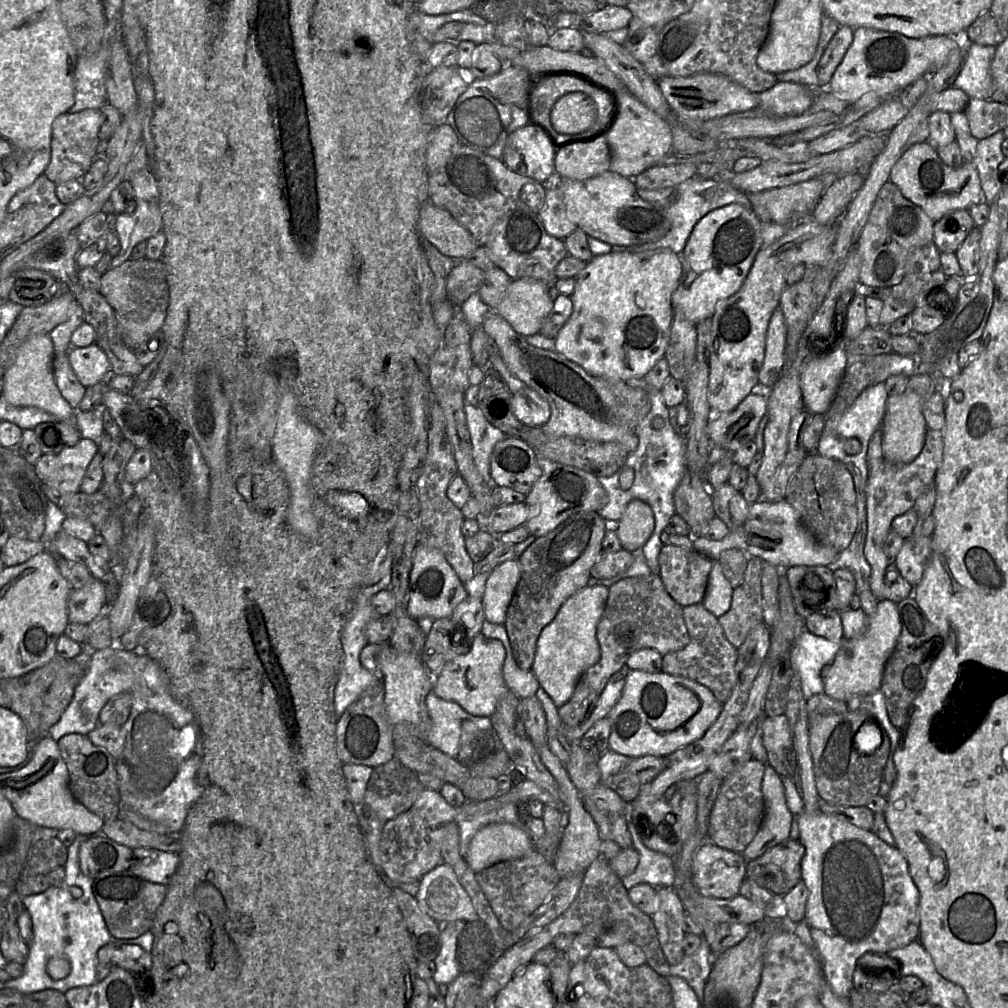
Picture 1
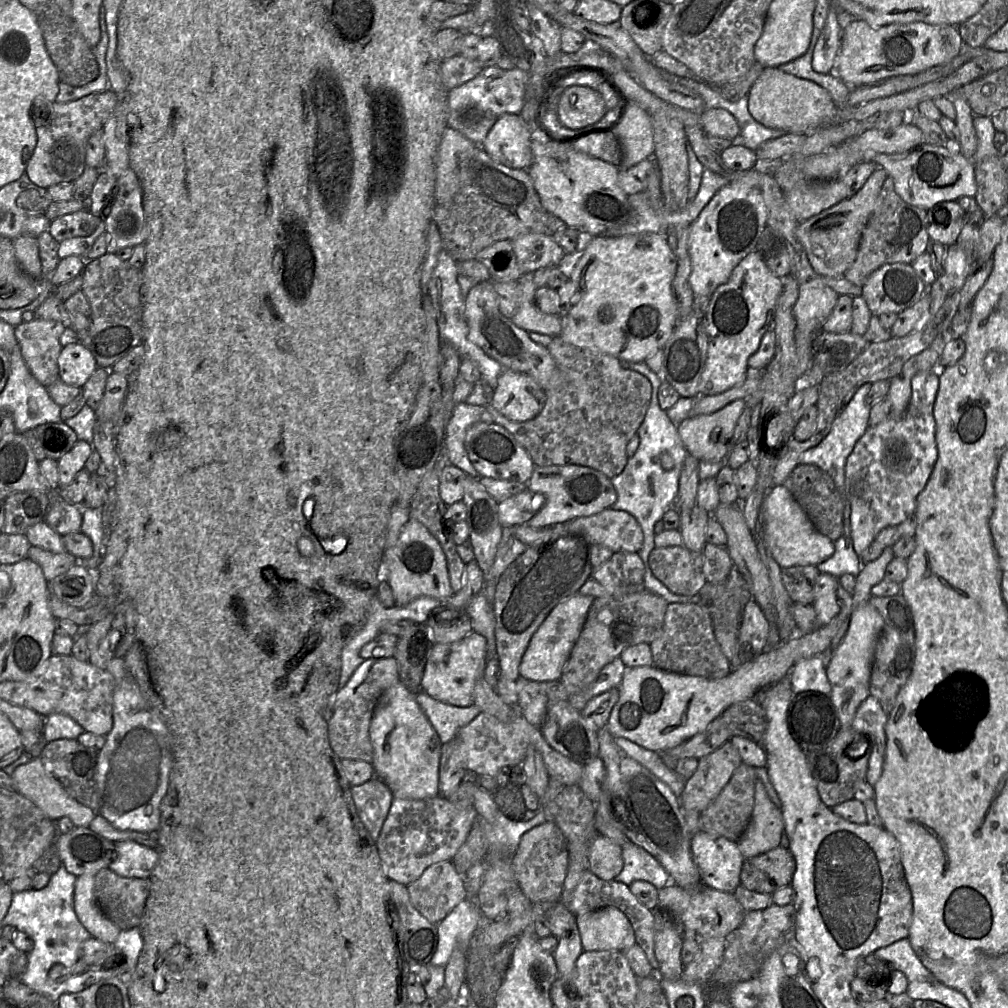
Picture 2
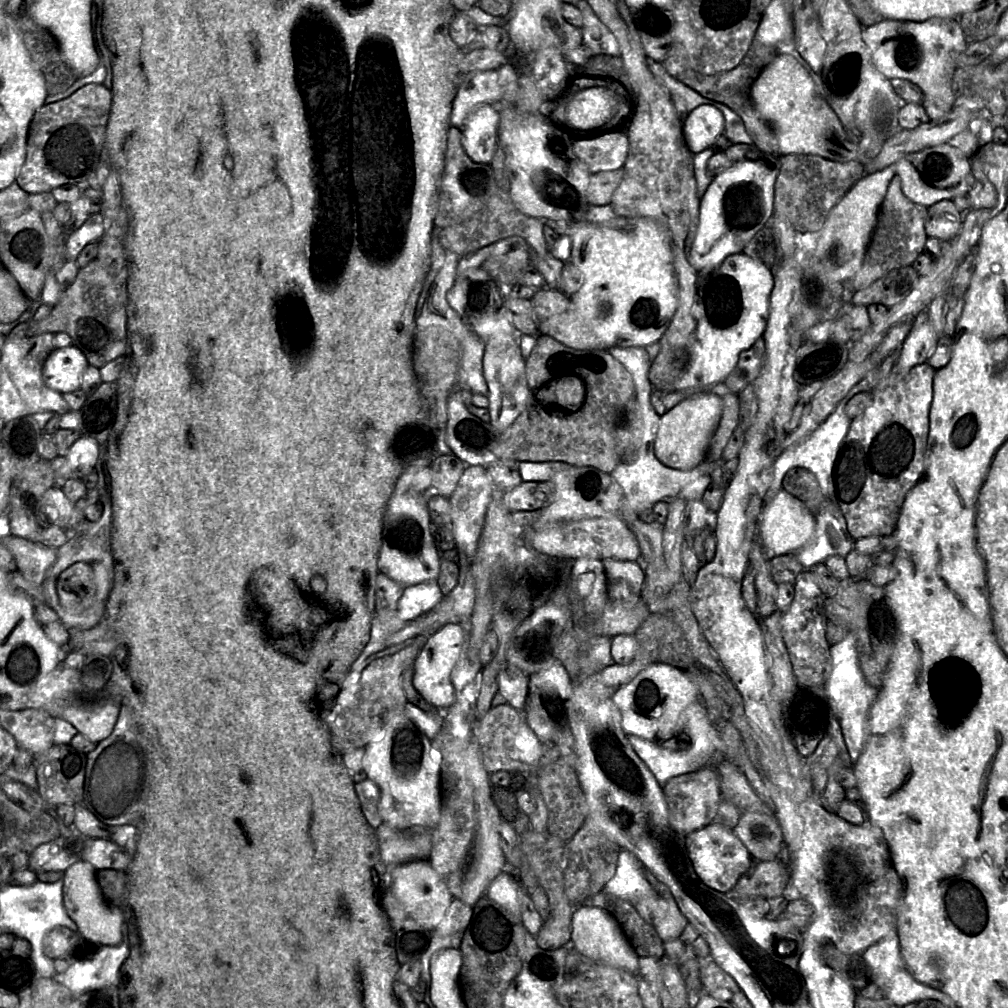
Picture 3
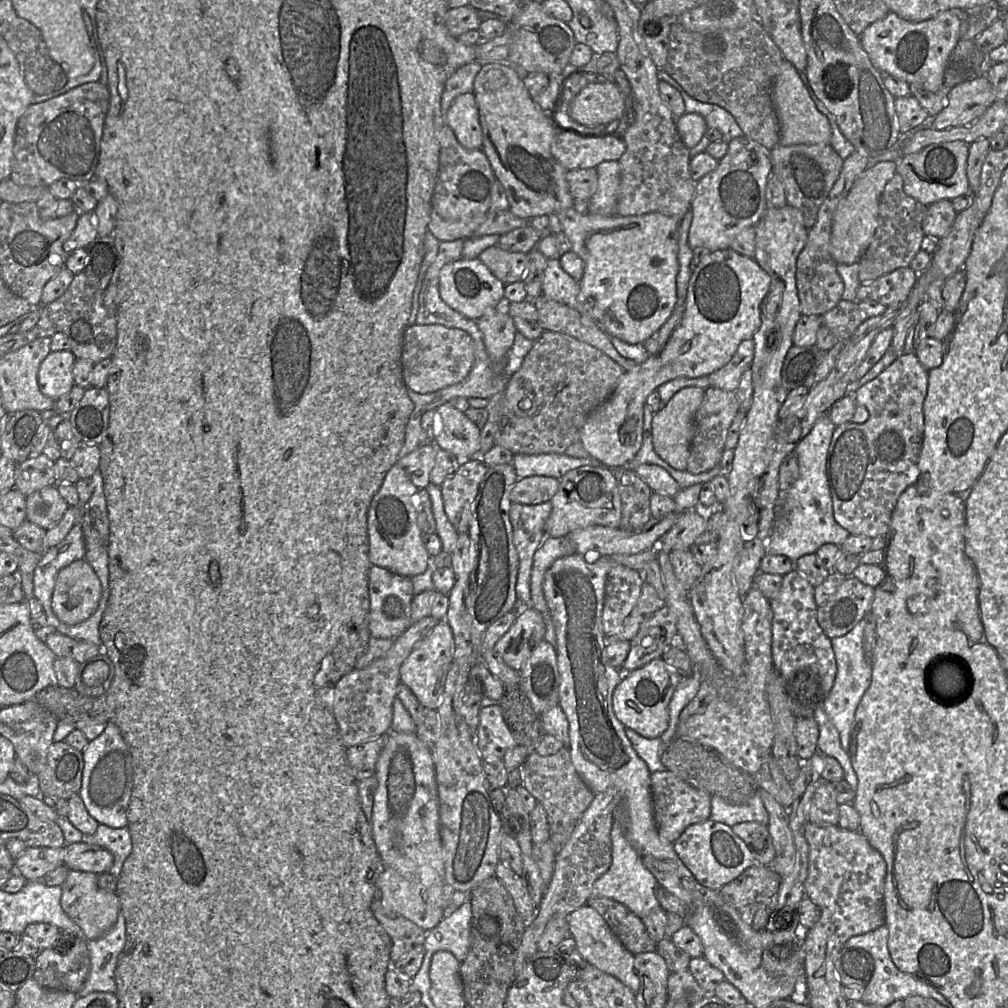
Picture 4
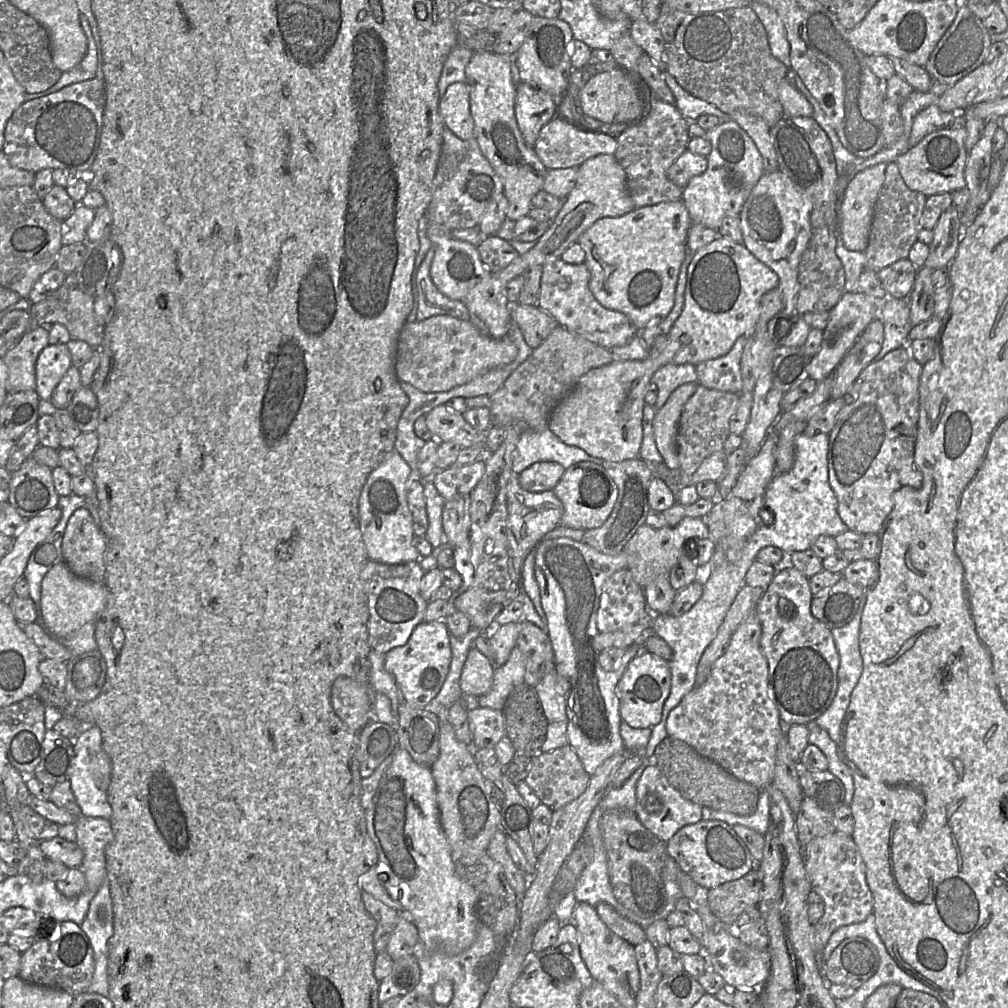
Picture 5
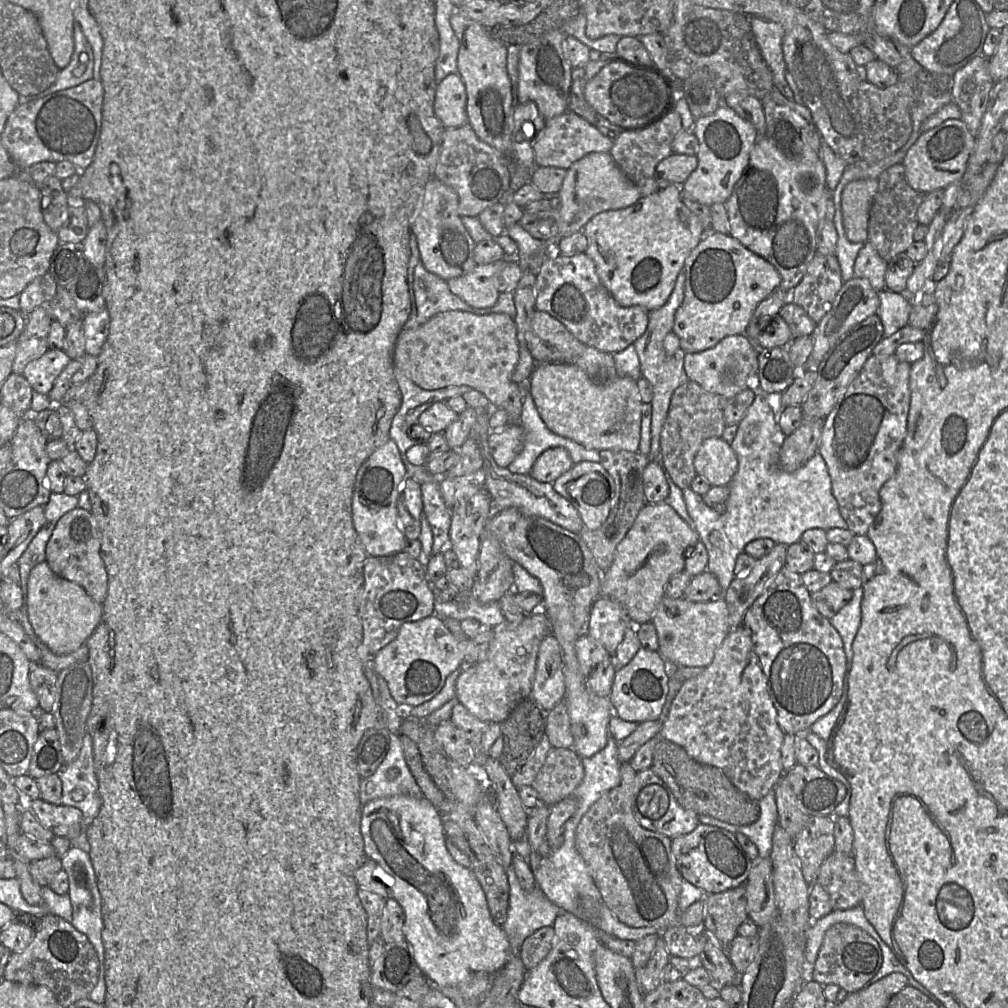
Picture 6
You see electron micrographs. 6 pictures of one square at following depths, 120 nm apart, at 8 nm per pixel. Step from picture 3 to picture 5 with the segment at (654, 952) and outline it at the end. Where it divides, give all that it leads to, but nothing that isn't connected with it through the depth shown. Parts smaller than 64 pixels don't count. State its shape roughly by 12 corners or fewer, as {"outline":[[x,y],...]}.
{"outline":[[610,904],[596,911],[607,927],[633,946],[647,939],[645,928]]}

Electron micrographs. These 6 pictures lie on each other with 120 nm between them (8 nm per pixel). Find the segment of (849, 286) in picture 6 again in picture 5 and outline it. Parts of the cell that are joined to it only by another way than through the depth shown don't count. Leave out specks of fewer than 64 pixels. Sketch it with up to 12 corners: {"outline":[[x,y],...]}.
{"outline":[[845,292],[829,311],[808,365],[831,375],[887,299]]}

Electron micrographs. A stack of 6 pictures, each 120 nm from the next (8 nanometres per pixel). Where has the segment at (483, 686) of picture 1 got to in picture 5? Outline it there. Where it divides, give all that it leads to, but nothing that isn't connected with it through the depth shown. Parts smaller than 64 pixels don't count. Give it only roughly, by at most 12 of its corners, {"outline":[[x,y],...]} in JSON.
{"outline":[[444,620],[385,653],[402,700],[430,708],[450,668]]}

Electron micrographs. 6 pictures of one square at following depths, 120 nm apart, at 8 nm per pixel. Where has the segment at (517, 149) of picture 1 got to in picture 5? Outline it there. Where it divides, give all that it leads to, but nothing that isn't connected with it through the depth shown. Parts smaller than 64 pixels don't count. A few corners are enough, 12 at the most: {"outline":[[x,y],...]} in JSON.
{"outline":[[465,82],[448,86],[439,101],[445,128],[475,138]]}

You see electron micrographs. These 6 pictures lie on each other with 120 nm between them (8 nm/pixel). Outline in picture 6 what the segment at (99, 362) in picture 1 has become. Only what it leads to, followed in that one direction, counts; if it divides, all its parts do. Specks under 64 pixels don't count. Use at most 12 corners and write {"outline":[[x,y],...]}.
{"outline":[[63,349],[30,361],[22,376],[47,395],[69,361]]}

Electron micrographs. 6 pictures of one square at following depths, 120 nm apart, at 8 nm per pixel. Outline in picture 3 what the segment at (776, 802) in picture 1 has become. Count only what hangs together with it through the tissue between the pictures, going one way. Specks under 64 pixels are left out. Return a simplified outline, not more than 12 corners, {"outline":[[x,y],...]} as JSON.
{"outline":[[745,812],[733,833],[754,860],[780,858],[775,812]]}

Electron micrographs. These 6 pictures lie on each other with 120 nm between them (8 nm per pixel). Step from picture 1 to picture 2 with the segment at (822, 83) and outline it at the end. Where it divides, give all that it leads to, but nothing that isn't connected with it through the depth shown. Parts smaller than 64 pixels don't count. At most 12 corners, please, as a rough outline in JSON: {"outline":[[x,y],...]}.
{"outline":[[837,8],[828,18],[812,56],[812,68],[834,74],[843,28]]}

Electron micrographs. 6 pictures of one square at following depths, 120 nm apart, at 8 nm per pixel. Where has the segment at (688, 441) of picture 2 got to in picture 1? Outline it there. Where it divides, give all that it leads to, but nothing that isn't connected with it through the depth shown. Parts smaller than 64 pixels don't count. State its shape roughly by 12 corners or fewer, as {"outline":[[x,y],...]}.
{"outline":[[750,394],[708,425],[714,446],[735,452],[753,440],[768,396]]}

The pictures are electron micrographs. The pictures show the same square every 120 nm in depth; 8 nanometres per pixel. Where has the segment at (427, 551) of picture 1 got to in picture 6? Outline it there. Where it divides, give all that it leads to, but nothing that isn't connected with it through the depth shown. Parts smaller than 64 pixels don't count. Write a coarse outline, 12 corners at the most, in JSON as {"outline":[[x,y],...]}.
{"outline":[[391,438],[357,472],[352,518],[368,556],[404,550],[407,477]]}

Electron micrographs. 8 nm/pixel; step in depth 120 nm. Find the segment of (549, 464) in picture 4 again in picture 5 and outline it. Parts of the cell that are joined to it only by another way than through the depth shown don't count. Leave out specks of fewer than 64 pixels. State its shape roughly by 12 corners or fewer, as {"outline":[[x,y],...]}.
{"outline":[[549,429],[524,430],[512,471],[556,462],[565,469],[582,461],[603,462],[562,442]]}

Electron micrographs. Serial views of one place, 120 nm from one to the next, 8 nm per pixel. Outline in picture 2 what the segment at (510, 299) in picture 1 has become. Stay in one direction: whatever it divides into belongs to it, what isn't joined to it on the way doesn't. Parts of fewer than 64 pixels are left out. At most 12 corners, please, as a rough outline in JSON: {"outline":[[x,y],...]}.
{"outline":[[531,274],[517,282],[521,304],[510,319],[528,333],[558,336],[563,318],[535,304]]}

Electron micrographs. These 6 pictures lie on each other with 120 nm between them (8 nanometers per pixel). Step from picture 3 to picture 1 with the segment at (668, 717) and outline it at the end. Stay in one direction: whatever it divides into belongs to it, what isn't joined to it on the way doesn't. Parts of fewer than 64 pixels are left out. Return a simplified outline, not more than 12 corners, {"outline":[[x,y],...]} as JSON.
{"outline":[[631,670],[609,749],[667,757],[723,710],[688,678]]}

